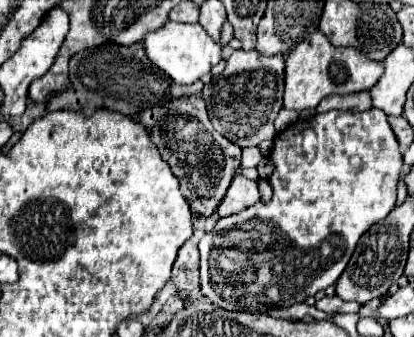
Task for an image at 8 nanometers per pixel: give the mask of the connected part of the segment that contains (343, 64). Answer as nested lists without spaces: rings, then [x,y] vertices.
[[[316,31],[298,43],[286,57],[286,85],[284,107],[294,111],[314,109],[328,95],[348,95],[358,91],[370,91],[372,85],[384,73],[384,63],[368,59],[364,53],[352,47],[334,47],[326,41],[324,33]]]

